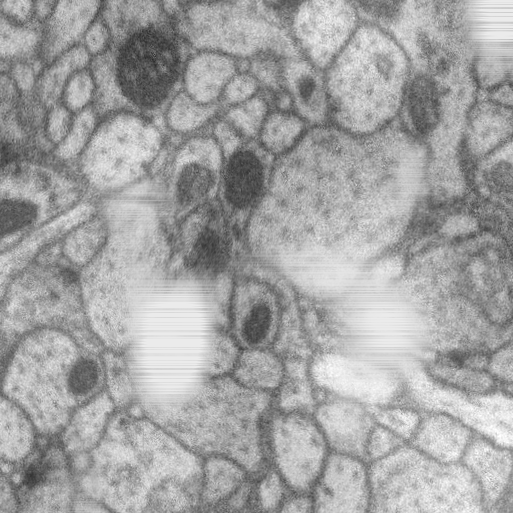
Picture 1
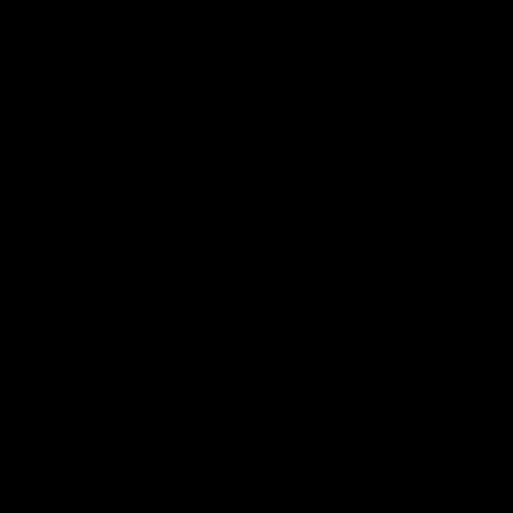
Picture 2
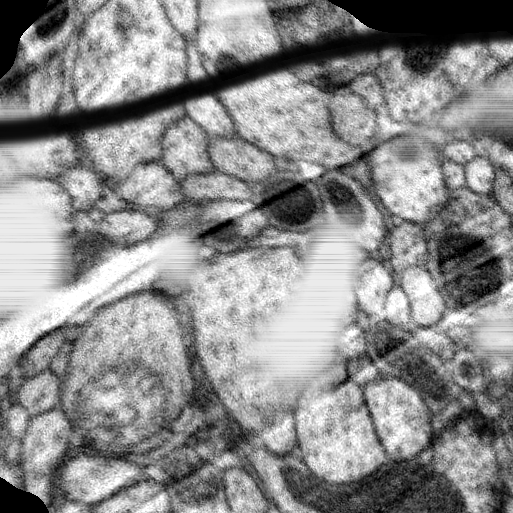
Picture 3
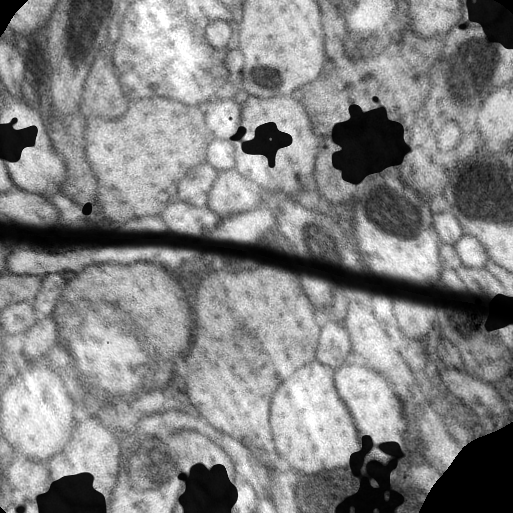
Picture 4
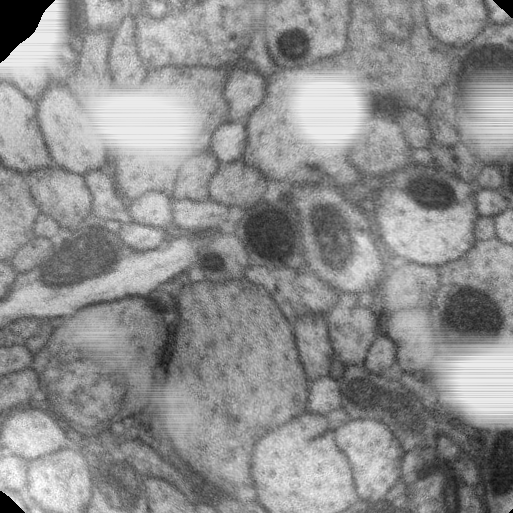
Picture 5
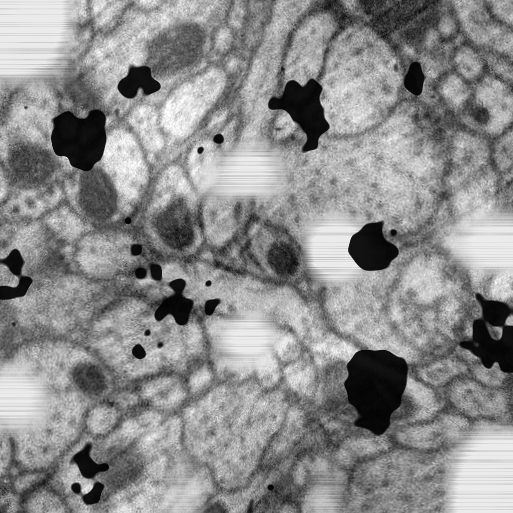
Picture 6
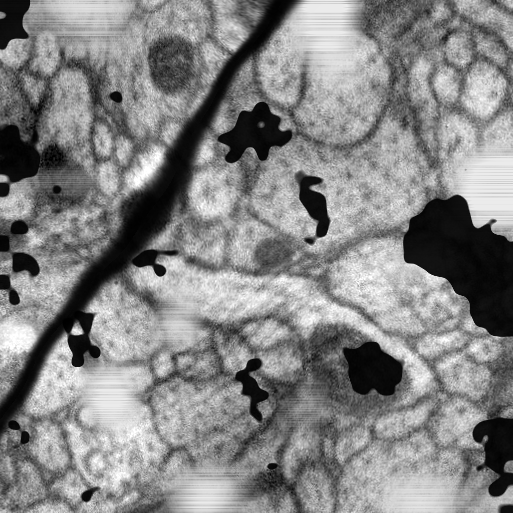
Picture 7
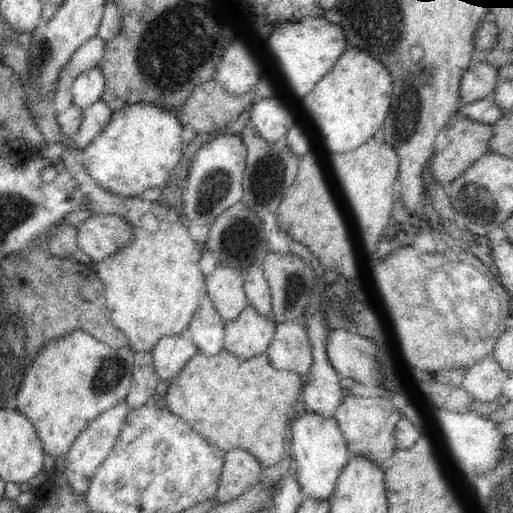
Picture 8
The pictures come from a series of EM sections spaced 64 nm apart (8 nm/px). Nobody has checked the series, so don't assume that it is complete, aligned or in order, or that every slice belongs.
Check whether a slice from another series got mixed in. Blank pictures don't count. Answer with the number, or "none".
none

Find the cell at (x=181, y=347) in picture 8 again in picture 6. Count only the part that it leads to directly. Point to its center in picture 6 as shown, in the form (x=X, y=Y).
(x=166, y=393)

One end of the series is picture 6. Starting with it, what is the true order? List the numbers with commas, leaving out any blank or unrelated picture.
6, 7, 4, 5, 3, 8, 1

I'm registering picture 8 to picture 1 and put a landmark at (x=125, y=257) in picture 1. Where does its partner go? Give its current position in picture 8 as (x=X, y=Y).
(x=151, y=251)

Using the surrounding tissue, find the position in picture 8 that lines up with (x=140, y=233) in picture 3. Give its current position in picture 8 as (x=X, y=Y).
(x=339, y=337)

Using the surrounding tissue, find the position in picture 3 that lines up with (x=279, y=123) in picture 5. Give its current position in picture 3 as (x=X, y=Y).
(x=246, y=98)

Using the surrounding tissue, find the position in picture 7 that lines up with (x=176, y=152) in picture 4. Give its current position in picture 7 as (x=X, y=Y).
(x=185, y=394)

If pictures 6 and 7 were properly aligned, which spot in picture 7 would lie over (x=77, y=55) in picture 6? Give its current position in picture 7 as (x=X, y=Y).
(x=100, y=58)

